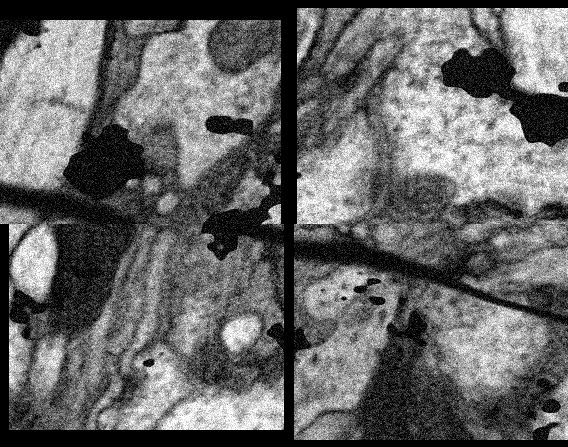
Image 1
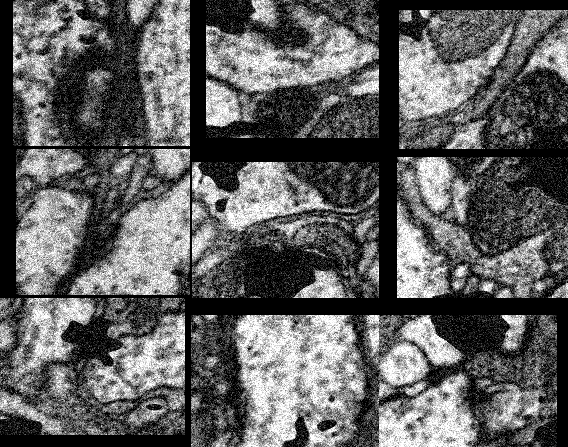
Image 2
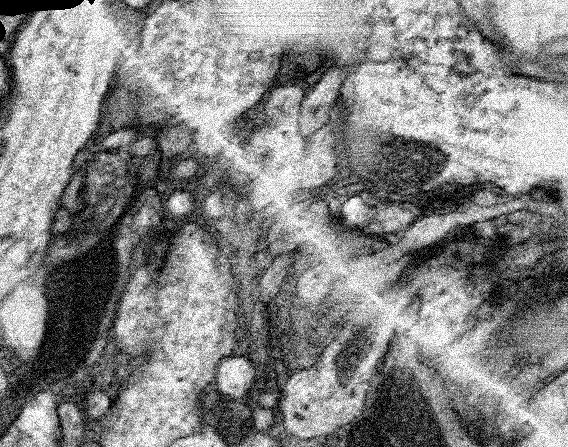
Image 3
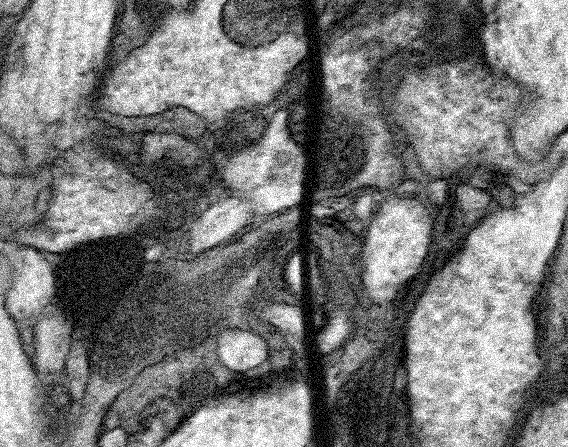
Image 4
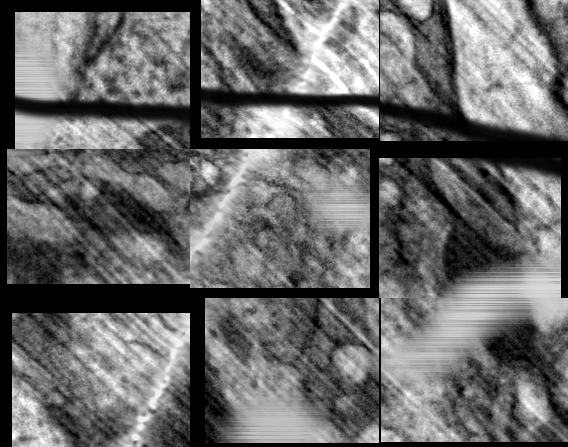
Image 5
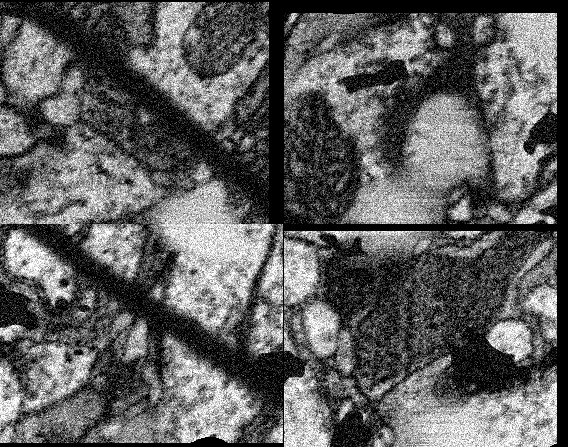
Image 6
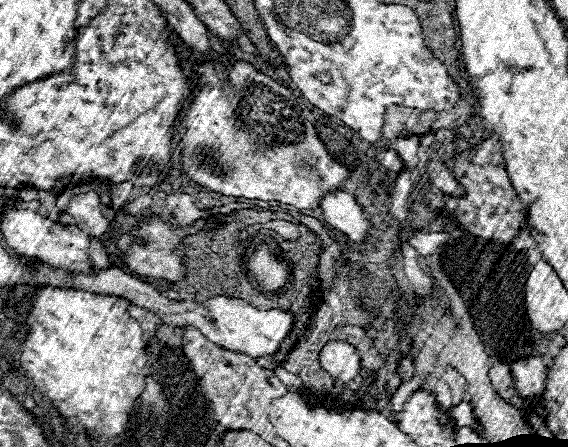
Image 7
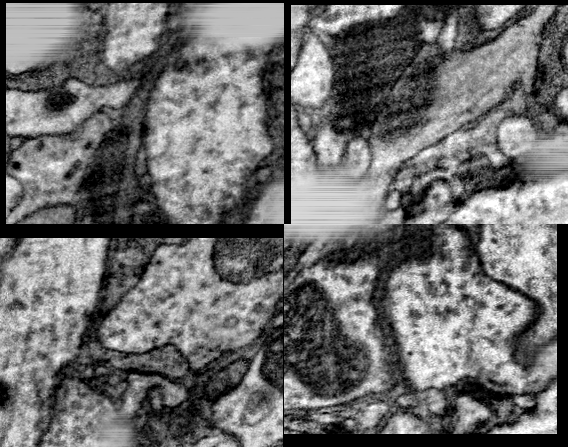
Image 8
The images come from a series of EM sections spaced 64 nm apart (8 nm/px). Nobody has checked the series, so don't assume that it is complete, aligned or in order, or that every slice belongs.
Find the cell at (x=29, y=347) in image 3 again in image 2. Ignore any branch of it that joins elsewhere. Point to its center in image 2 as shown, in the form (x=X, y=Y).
(x=212, y=109)

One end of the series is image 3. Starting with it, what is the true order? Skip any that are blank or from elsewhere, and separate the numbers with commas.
3, 5, 1, 7, 8, 4, 6, 2

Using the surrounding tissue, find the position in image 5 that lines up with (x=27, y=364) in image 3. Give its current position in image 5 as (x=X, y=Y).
(x=544, y=349)

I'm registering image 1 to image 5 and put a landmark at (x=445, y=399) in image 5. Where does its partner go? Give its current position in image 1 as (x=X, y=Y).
(x=132, y=374)

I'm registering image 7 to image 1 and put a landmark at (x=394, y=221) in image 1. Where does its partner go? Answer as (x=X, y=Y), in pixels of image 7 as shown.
(x=180, y=192)

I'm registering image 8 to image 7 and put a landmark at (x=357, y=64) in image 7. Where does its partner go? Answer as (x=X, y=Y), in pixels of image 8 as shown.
(x=209, y=302)

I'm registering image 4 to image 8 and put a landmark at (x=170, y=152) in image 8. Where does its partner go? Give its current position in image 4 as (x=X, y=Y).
(x=432, y=374)

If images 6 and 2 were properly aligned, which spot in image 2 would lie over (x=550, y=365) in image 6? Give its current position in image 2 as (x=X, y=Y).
(x=446, y=387)

